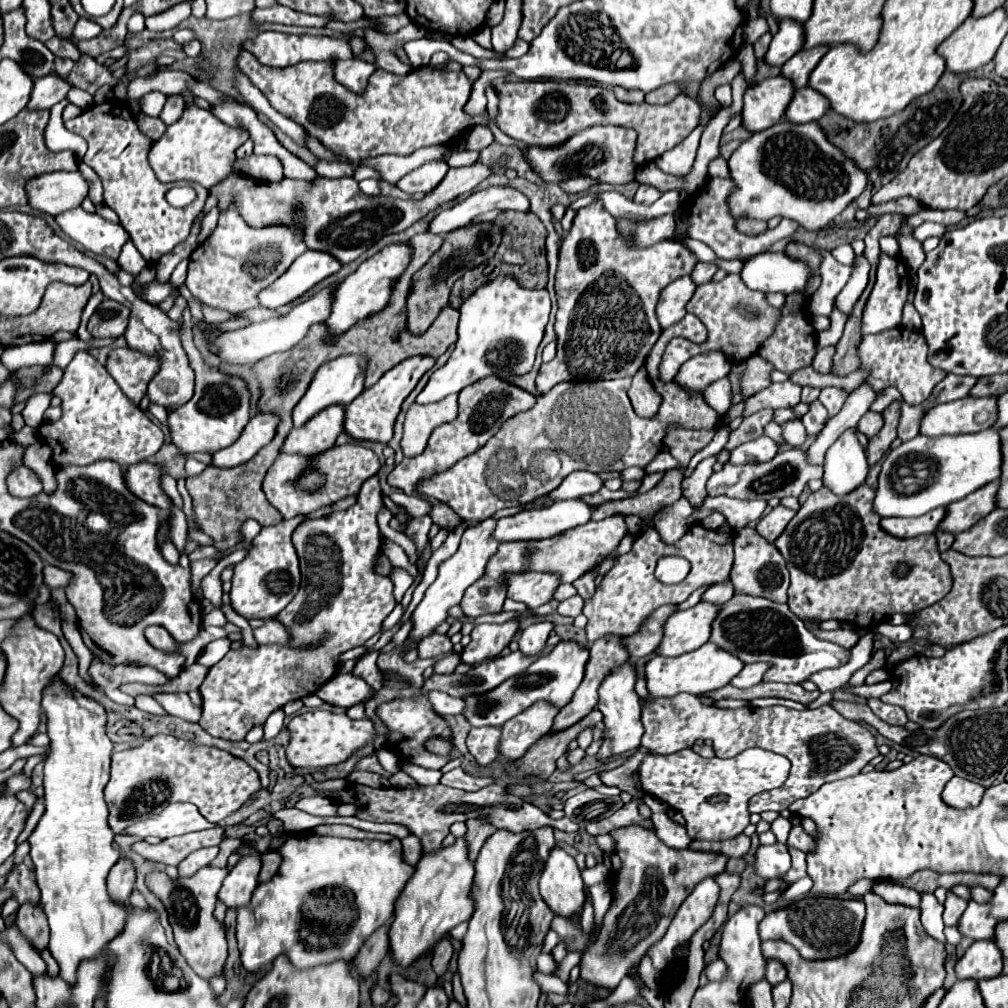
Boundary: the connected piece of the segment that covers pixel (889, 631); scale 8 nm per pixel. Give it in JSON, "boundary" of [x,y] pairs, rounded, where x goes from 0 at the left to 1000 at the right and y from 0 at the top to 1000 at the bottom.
{"boundary":[[[880,617],[878,623],[876,623],[876,629],[878,629],[884,637],[892,639],[892,637],[900,637],[900,635],[906,633],[906,623],[900,621],[900,619],[896,619],[896,621],[888,621],[888,619]]]}

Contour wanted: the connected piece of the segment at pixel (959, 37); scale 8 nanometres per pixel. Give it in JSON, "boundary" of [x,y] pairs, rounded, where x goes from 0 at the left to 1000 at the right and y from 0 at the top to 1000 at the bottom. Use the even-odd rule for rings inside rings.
{"boundary":[[[989,8],[987,12],[973,16],[973,18],[965,18],[961,16],[939,40],[936,40],[936,44],[932,44],[930,52],[938,58],[939,62],[939,69],[947,71],[947,73],[957,73],[963,69],[969,69],[973,65],[977,65],[979,62],[985,60],[991,44],[995,42],[997,34],[999,34],[999,14],[995,8]]]}

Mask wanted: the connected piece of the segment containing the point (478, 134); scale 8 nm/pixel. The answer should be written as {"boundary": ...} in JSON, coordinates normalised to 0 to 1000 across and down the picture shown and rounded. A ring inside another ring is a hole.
{"boundary":[[[469,125],[461,137],[463,149],[473,149],[473,151],[483,147],[487,141],[489,141],[489,133],[483,125]]]}

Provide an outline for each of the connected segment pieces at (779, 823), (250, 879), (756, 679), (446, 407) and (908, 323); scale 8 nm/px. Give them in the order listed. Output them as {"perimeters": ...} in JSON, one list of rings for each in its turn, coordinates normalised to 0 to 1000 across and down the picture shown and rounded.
{"perimeters":[[[[773,810],[765,816],[765,824],[767,824],[769,829],[771,829],[771,835],[775,835],[775,837],[779,837],[779,835],[781,835],[782,826],[785,821],[786,818],[784,813],[776,810]]],[[[245,849],[239,851],[227,865],[227,869],[221,873],[221,879],[215,887],[215,891],[225,899],[225,901],[239,901],[247,897],[249,885],[255,879],[255,867],[259,853],[257,849]]],[[[741,659],[723,679],[725,681],[729,681],[729,683],[745,683],[745,681],[749,681],[749,679],[753,679],[755,677],[755,673],[757,673],[757,667],[761,665],[763,661],[761,659]]],[[[447,391],[432,401],[408,401],[404,407],[400,433],[397,438],[398,446],[402,454],[414,452],[422,446],[424,435],[432,427],[432,423],[438,423],[439,419],[447,419],[453,413],[453,393]]],[[[899,300],[896,306],[895,323],[904,327],[914,327],[915,317],[905,301]]]]}

